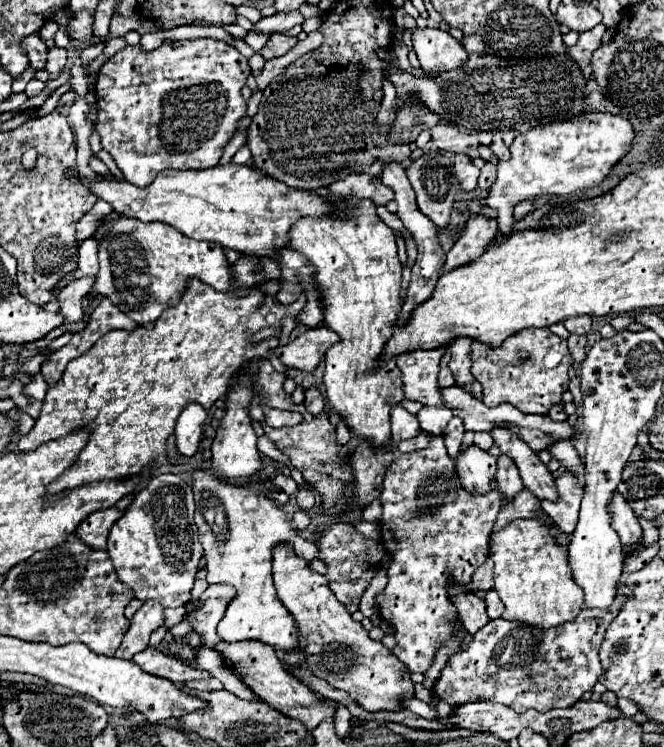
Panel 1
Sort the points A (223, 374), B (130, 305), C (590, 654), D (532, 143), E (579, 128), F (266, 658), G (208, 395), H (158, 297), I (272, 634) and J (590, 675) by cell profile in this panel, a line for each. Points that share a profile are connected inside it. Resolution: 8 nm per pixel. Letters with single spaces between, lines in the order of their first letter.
A G
B H
C J
D E
F
I

